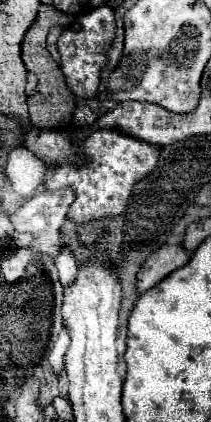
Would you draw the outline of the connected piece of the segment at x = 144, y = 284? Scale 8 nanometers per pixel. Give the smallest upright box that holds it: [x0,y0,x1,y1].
[137,246,189,292]

